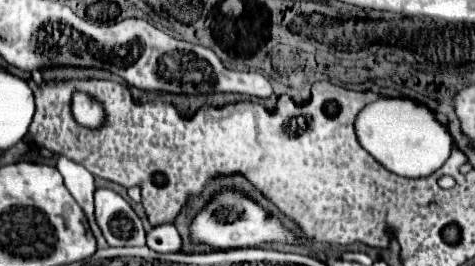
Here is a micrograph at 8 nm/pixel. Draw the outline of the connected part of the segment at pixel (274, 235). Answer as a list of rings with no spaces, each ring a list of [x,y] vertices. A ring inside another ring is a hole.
[[[235,190],[219,192],[193,220],[191,224],[191,238],[199,244],[209,244],[215,248],[247,248],[257,246],[261,242],[289,242],[295,244],[295,236],[275,218],[269,218],[269,214]]]

